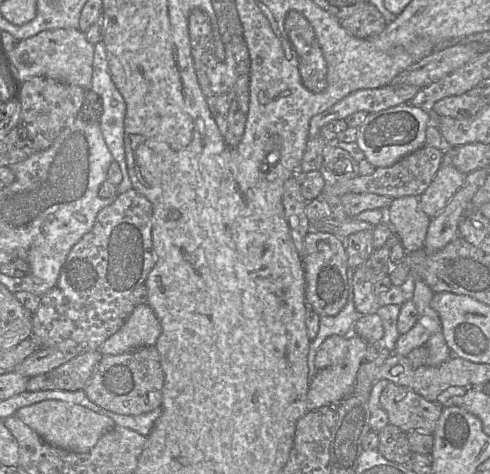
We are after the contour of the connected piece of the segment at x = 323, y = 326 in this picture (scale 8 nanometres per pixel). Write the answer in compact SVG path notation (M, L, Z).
M353 292L349 295L344 308L337 315L320 316L318 334L311 340L308 351L309 385L318 371L314 361L317 351L324 340L333 335L348 338L355 334L354 324L361 316L363 315L355 308Z

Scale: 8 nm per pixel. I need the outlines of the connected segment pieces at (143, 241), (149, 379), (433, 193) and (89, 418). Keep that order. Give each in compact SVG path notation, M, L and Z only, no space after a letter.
M134 188L119 194L112 204L99 211L93 228L70 250L66 261L60 270L56 285L41 296L40 304L33 315L32 335L29 337L34 340L38 348L52 347L66 339L71 339L83 348L83 353L99 350L102 344L122 327L136 306L132 300L132 292L145 283L145 280L155 263L155 254L152 243L152 213L153 207L151 202Z
M155 345L140 346L118 355L103 355L83 390L89 400L106 411L139 415L162 405L164 380Z
M443 155L432 182L418 197L421 210L431 219L437 216L462 186L465 176L451 164L444 163Z
M43 400L20 408L15 415L47 443L76 453L91 450L99 438L116 425L109 416L61 400Z

